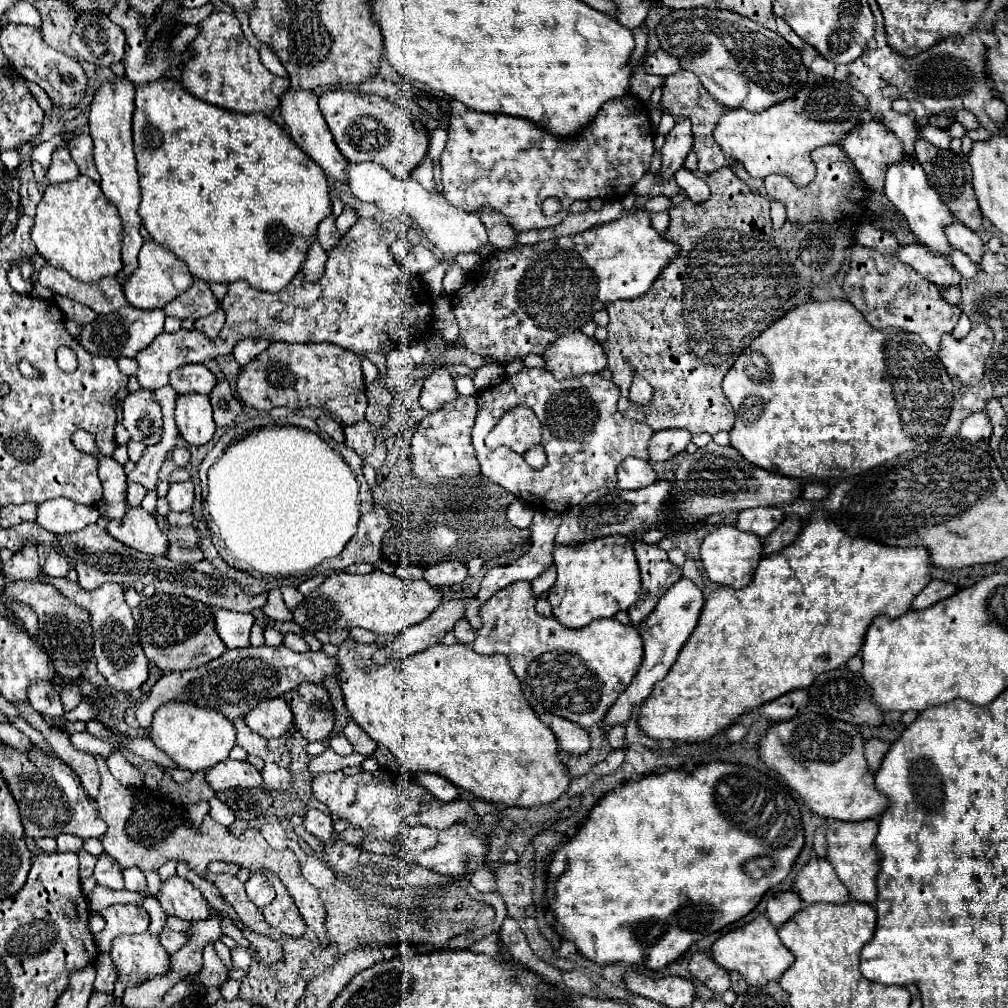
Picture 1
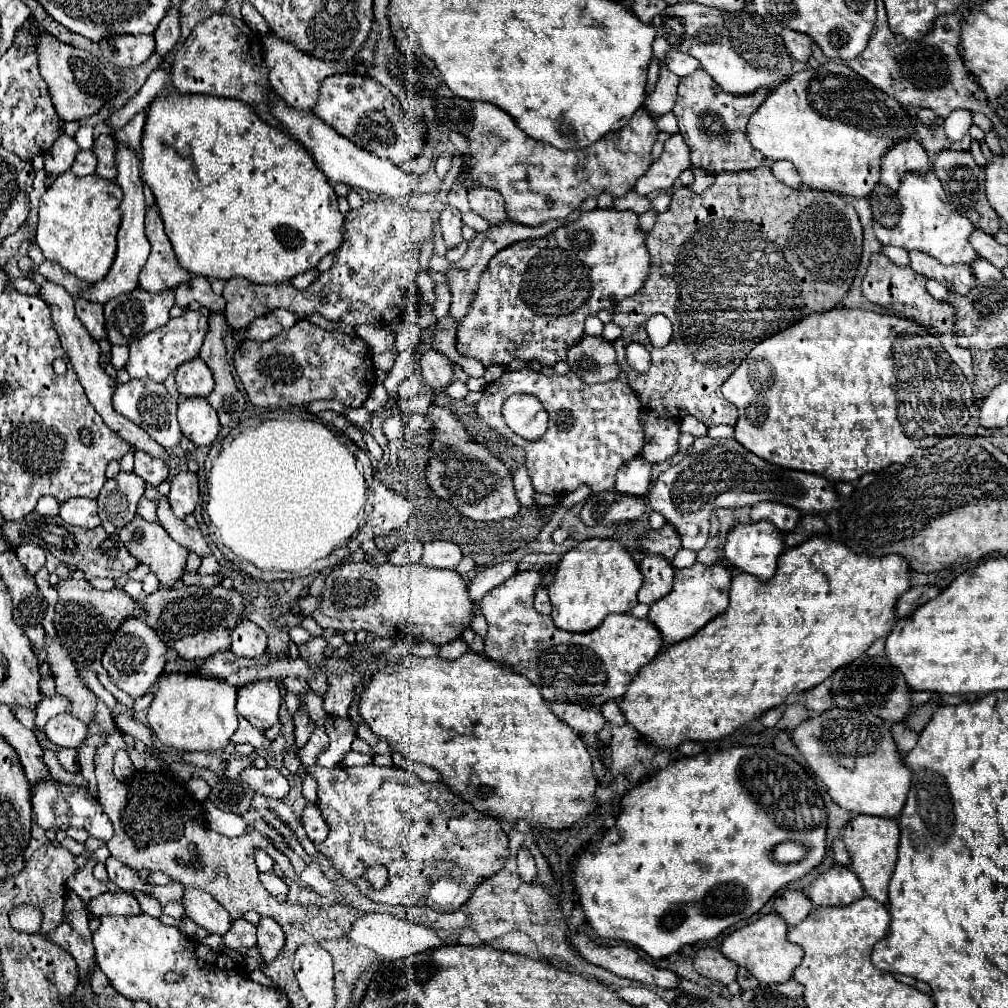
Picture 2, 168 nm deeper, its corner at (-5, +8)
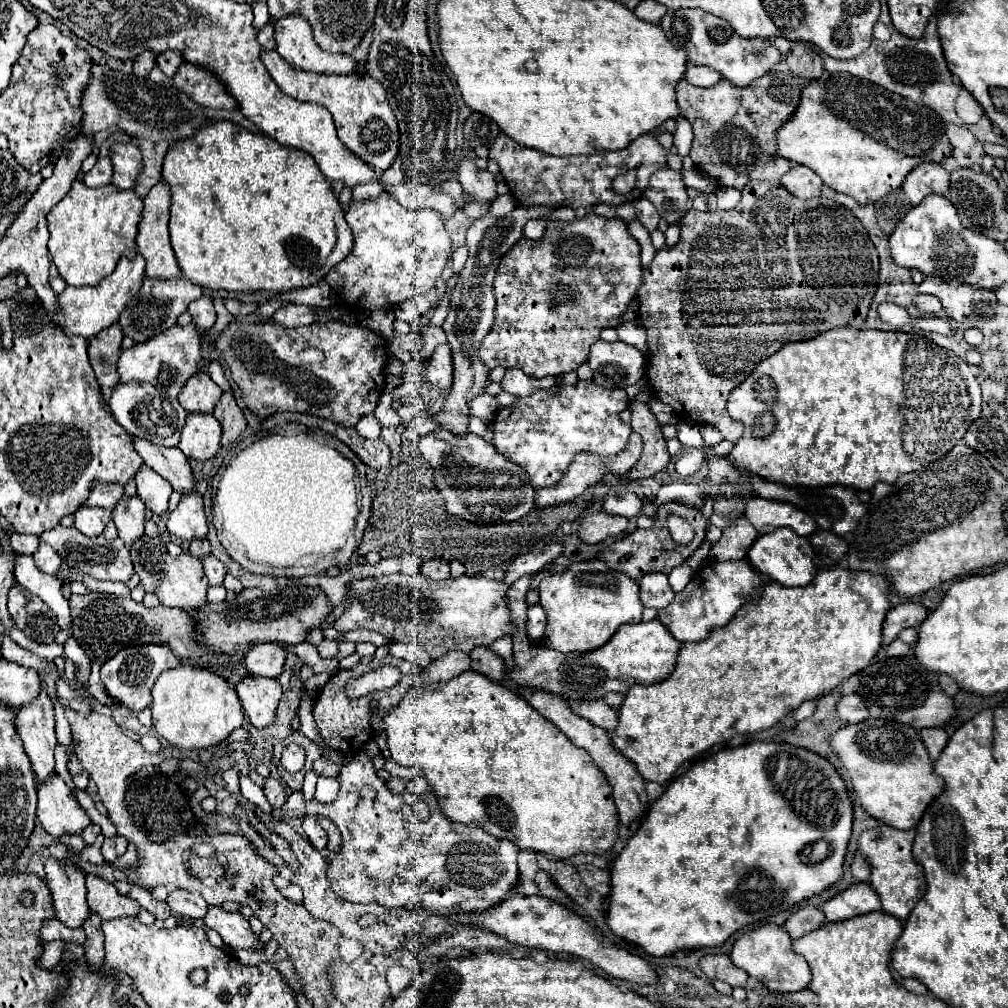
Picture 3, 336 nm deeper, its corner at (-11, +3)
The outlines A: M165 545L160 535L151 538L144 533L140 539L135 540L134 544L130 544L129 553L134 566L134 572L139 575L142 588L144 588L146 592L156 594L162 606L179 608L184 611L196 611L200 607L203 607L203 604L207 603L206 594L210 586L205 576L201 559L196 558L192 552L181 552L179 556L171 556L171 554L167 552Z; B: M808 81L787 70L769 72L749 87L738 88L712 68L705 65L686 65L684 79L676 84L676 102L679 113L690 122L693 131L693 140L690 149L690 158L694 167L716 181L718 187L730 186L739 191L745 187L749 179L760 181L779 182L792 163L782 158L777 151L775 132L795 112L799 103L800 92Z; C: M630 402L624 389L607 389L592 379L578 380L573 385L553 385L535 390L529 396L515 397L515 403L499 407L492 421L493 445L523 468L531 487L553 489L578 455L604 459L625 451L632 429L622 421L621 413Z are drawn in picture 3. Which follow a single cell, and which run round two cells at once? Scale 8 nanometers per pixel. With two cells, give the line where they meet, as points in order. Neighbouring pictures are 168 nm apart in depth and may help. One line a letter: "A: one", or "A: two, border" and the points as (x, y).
A: one
B: two, border (721, 77), (710, 86), (694, 85), (683, 79)
C: one

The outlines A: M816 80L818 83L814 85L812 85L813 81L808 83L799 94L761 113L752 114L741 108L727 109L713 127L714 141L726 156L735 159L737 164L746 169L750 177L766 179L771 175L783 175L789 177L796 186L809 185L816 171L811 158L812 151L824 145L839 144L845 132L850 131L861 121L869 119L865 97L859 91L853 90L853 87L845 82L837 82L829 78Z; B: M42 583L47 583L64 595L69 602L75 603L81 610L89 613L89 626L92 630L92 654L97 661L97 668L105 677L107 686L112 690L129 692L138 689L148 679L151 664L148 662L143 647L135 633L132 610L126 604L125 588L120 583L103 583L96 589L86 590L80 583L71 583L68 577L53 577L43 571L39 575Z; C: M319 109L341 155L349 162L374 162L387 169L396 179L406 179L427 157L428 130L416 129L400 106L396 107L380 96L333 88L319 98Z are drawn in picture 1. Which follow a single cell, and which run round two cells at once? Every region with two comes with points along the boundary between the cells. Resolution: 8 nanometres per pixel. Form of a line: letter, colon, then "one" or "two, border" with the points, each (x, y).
A: one
B: one
C: one

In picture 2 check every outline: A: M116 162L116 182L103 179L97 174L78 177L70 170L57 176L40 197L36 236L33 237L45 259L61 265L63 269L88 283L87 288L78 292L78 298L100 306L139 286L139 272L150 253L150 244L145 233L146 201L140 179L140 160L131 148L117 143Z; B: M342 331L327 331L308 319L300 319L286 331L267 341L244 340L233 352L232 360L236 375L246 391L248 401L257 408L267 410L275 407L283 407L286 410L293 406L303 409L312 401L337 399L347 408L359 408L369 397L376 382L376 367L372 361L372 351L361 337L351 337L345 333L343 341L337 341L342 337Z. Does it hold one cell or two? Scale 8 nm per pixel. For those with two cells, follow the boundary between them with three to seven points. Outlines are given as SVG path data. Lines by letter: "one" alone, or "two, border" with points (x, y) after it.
A: two, border (116, 181), (122, 193), (116, 250), (104, 276), (88, 285)
B: one

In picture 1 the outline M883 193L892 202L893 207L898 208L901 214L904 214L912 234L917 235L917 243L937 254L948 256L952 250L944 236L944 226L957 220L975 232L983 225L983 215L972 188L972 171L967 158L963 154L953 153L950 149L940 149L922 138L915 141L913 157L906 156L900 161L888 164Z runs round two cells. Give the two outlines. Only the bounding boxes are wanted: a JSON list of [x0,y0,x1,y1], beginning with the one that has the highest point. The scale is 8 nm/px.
[[914,138,983,231],[883,156,955,256]]

